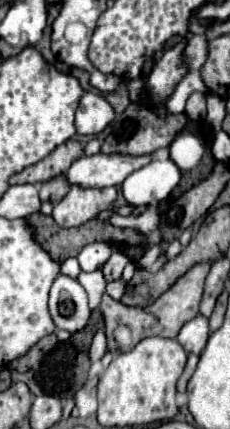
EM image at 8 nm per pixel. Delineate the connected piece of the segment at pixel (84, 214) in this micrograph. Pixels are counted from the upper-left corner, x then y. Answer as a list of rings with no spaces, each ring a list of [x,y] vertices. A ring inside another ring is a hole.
[[[72,187],[68,195],[54,205],[52,219],[60,227],[78,227],[84,225],[86,221],[94,219],[100,211],[112,207],[116,201],[118,191],[114,187],[106,189],[82,189],[82,187]]]

